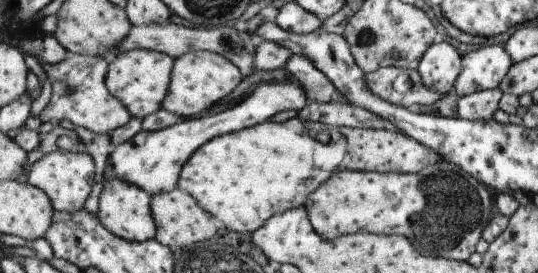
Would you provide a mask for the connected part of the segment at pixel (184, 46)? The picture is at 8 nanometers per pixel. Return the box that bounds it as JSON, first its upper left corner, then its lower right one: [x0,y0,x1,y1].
[112,22,256,77]

